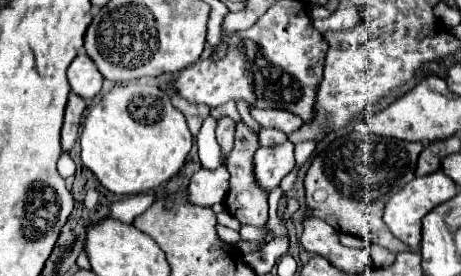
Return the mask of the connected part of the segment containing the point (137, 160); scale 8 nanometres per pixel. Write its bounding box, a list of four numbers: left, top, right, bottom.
[82,84,192,194]

